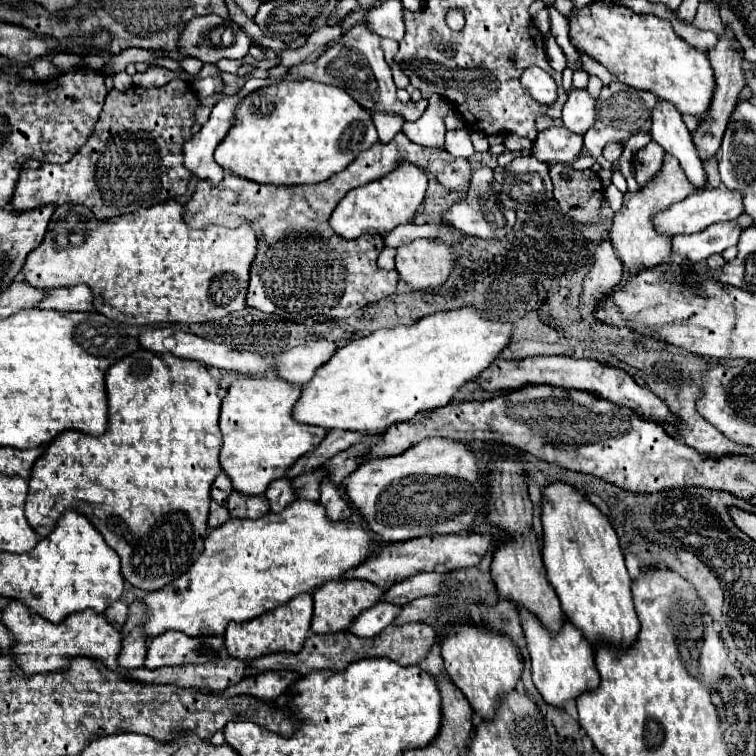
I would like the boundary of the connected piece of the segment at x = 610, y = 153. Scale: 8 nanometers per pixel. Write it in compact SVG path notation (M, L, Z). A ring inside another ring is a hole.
M611 143L611 145L607 145L605 149L603 149L603 157L605 159L609 159L609 161L619 161L621 159L621 153L623 153L623 143Z

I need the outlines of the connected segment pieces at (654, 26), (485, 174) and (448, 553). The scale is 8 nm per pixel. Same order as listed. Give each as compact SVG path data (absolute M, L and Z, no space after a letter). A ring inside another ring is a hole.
M593 1L583 9L571 11L569 37L581 53L599 61L621 83L651 91L657 99L673 103L681 113L701 117L713 99L715 77L707 55L677 37L669 21L633 13L613 1Z
M489 167L475 169L465 199L453 203L447 211L443 211L443 215L441 215L443 223L453 225L453 227L457 227L463 233L473 235L473 237L481 237L481 239L503 239L513 229L513 225L515 225L515 211L507 209L505 205L501 205L499 195L489 187L491 181L493 181L493 169L489 169Z
M463 533L463 535L429 535L429 537L415 537L401 543L387 543L377 557L369 557L365 565L359 565L357 569L349 569L349 573L343 573L343 579L363 579L369 581L381 589L389 589L393 583L399 583L407 577L413 577L417 573L425 571L437 571L447 573L453 569L463 569L477 565L493 539L489 535L481 533Z

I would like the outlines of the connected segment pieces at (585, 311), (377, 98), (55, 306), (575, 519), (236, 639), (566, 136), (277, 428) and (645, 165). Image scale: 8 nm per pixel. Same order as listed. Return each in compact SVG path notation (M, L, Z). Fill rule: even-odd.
M609 237L601 239L601 243L595 249L593 269L587 273L585 283L583 283L583 293L579 299L581 317L583 319L593 317L593 311L599 305L601 297L611 293L619 285L621 279L623 279L621 259L615 255Z
M363 23L355 25L347 35L341 37L341 41L327 49L315 63L301 63L299 67L291 67L291 75L303 75L307 79L319 81L319 83L329 83L345 89L363 109L367 111L383 111L383 113L393 113L403 117L405 121L417 121L423 111L427 109L427 101L419 103L401 103L395 95L397 87L393 83L391 67L383 59L383 51L379 47L379 37L371 33Z
M85 285L59 287L59 289L47 291L47 295L43 297L43 301L37 307L53 309L53 311L91 311L93 295Z
M555 481L543 487L543 561L567 619L597 643L601 639L627 647L639 633L639 619L631 599L631 577L627 573L619 537L605 513L601 513L581 491Z
M301 593L291 599L289 605L279 605L275 611L267 611L245 623L229 623L225 631L227 653L235 659L255 659L269 653L299 653L301 645L309 637L309 625L313 615L313 597L311 593Z
M549 127L537 135L533 155L545 163L551 161L569 163L579 155L581 147L583 147L581 135L569 131L567 127Z
M239 377L231 383L221 403L219 427L223 433L223 445L219 463L235 491L263 495L271 481L283 477L285 469L289 469L305 453L313 451L327 435L323 427L293 421L291 409L299 395L301 389L285 383L283 379Z
M651 141L647 147L637 151L637 155L633 159L633 169L635 169L635 179L639 185L649 183L657 175L657 171L661 169L661 163L663 163L663 155L665 155L665 151L655 141Z

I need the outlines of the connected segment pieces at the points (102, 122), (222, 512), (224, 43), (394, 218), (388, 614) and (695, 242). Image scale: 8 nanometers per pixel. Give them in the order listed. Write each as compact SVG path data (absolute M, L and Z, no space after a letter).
M181 79L157 89L133 85L129 91L109 91L95 131L73 161L63 165L27 161L21 167L11 209L23 213L49 203L73 203L89 207L101 221L183 195L191 181L183 167L183 143L185 137L191 139L197 105L191 85Z
M211 501L211 513L209 513L207 525L209 525L211 529L215 529L217 525L223 525L225 521L229 521L229 511L227 511L227 507L221 507L221 505L217 505L215 501Z
M217 15L195 17L193 21L189 21L189 25L185 25L179 37L179 51L185 57L195 57L203 63L217 63L219 59L235 59L235 55L247 55L247 51L233 53L233 21L217 17Z
M401 161L395 171L391 171L389 175L371 181L363 187L351 189L335 207L329 223L331 227L345 239L357 239L363 233L377 233L377 235L385 235L389 233L393 227L409 223L413 219L413 215L417 213L419 205L425 199L425 191L427 191L427 175L421 167L413 165L413 163L405 163Z
M381 601L377 605L373 605L373 609L361 613L349 627L349 633L357 635L357 637L373 637L373 635L381 633L381 629L391 625L393 619L399 615L399 611L401 611L401 607Z
M737 221L715 223L695 235L675 235L671 239L671 251L691 263L709 259L715 253L723 253L727 247L737 245L743 227Z

